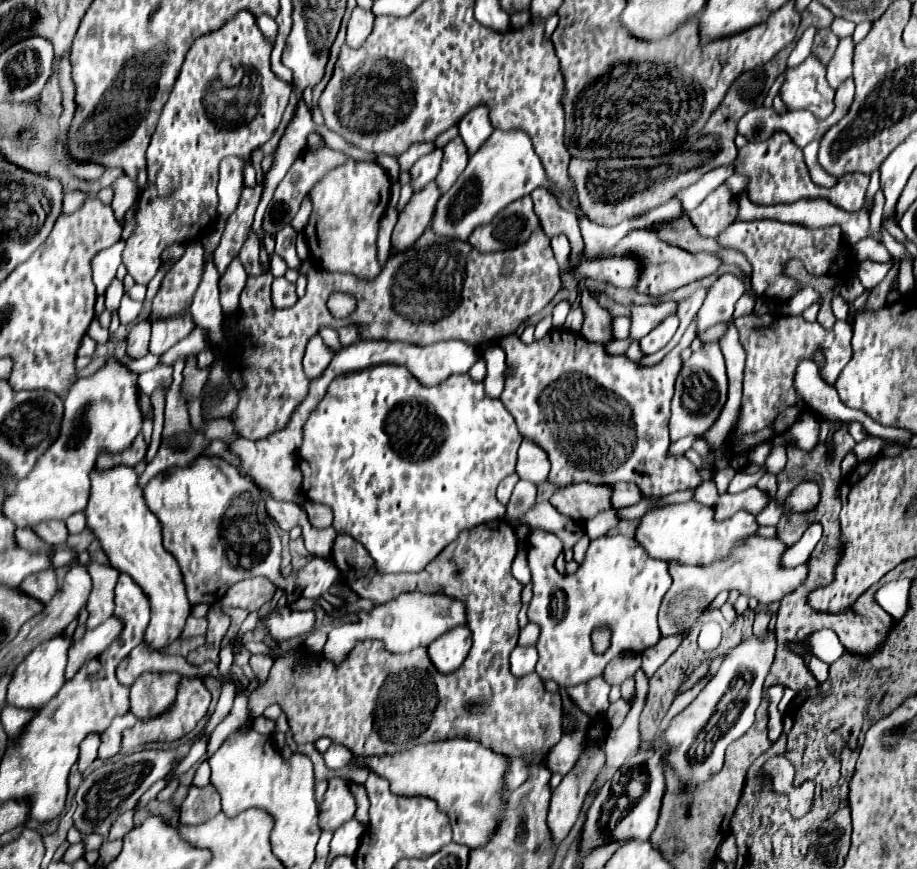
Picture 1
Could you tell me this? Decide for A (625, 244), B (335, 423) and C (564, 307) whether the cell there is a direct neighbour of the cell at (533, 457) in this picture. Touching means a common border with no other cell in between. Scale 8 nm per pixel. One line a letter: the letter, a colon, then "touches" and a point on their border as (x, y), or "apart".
A: apart
B: touches (516, 455)
C: apart

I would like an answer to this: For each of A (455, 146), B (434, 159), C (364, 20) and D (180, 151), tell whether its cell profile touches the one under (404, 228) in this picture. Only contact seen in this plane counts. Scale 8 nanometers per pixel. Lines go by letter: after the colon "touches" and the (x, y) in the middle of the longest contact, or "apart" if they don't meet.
A: touches (438, 187)
B: touches (424, 187)
C: apart
D: apart

